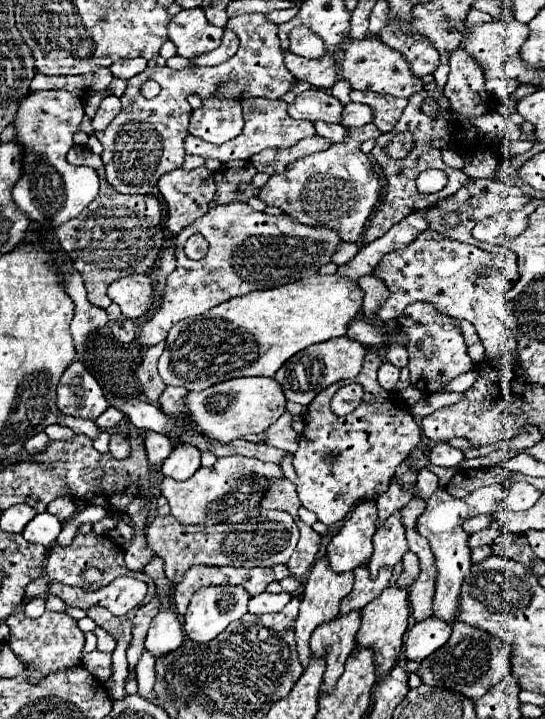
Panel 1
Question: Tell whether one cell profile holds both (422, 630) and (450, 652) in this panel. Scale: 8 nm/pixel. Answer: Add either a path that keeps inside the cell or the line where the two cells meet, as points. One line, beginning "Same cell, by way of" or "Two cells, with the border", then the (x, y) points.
Two cells, with the border (419, 662), (426, 660), (427, 657), (431, 656), (431, 653), (437, 651), (439, 647), (442, 647), (449, 640), (452, 633), (452, 624)

